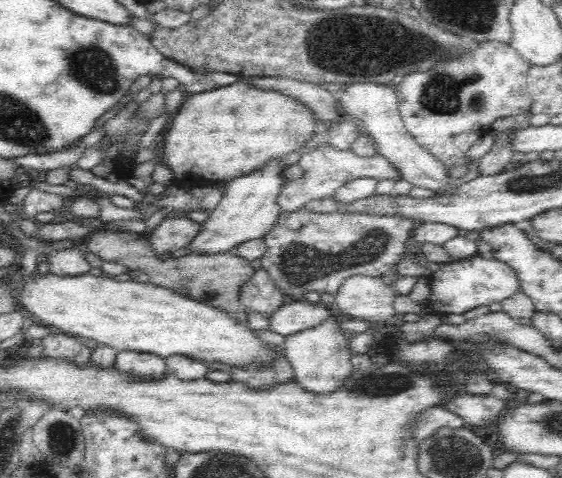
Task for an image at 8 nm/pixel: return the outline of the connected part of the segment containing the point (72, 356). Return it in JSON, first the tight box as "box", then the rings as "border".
{"box":[42,334,90,365],"border":[[[66,334],[48,335],[42,339],[44,345],[44,357],[53,357],[54,359],[67,359],[76,365],[90,363],[90,349],[80,345],[76,337]]]}

